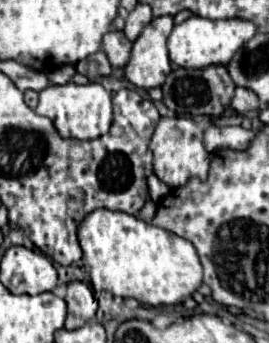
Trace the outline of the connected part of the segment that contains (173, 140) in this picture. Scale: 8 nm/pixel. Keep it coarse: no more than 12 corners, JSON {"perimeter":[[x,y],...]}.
{"perimeter":[[162,117],[148,149],[172,189],[206,179],[210,153],[191,117]]}

